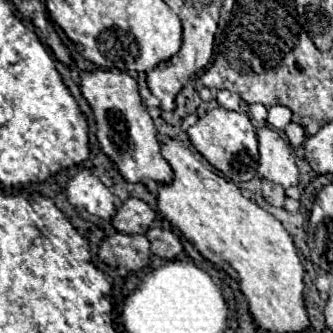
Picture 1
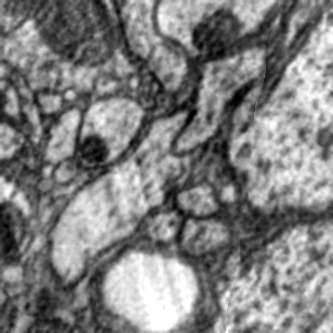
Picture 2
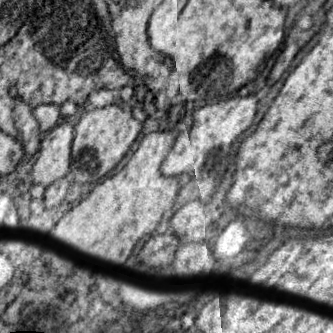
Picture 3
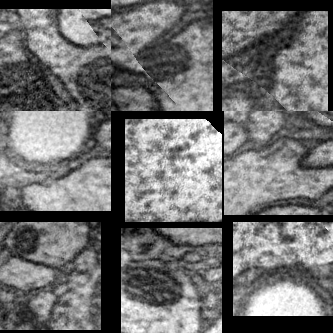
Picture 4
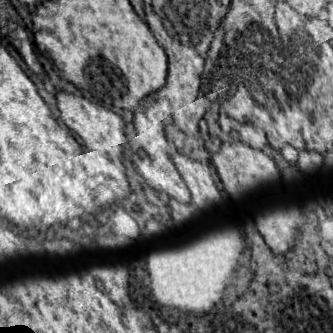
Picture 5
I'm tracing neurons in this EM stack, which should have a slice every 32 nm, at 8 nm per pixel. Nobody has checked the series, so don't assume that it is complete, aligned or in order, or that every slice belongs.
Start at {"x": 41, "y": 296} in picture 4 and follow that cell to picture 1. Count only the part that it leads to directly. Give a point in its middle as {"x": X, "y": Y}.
{"x": 279, "y": 117}

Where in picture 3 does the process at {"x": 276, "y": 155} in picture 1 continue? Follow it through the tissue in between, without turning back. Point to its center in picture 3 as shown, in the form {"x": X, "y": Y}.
{"x": 53, "y": 162}

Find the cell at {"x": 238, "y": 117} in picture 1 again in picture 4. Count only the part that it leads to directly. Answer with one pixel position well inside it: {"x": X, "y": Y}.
{"x": 56, "y": 236}

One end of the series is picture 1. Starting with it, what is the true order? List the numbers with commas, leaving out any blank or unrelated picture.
1, 3, 5, 2, 4

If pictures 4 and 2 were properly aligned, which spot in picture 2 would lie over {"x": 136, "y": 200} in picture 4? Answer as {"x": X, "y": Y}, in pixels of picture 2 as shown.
{"x": 267, "y": 147}

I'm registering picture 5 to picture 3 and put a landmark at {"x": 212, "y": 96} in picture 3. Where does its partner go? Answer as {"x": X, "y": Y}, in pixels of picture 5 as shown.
{"x": 105, "y": 101}

